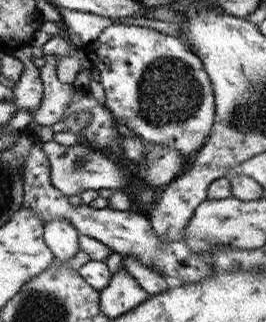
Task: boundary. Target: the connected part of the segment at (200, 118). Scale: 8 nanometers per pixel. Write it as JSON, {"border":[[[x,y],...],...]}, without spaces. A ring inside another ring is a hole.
{"border":[[[111,24],[87,45],[81,47],[91,69],[97,71],[99,84],[105,92],[105,108],[114,120],[149,144],[175,148],[184,156],[204,146],[214,119],[214,96],[201,60],[176,37],[149,27]]]}

